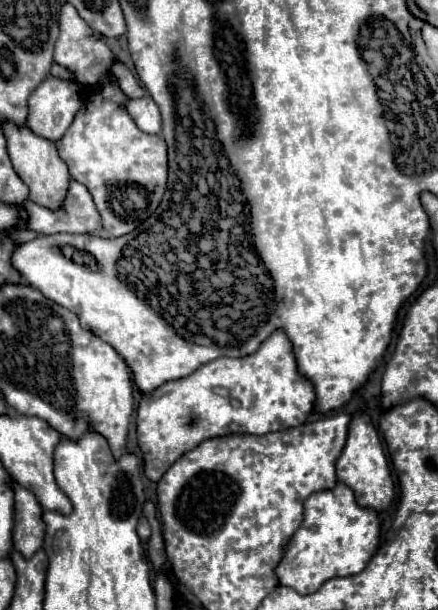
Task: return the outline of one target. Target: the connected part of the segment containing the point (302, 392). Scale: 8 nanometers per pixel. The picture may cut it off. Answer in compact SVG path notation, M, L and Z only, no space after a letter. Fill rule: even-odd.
M283 332L271 334L251 356L211 360L193 374L169 380L141 396L137 408L137 444L143 452L145 476L151 482L159 482L175 460L207 438L227 434L259 436L299 426L309 418L313 400L313 386L299 376L291 344Z

